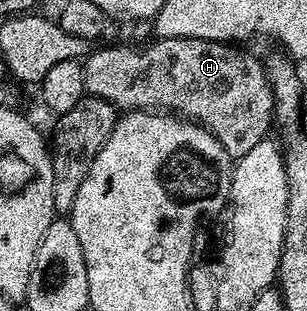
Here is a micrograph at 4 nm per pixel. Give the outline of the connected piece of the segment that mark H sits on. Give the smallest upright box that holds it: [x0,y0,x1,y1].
[83,37,275,159]

